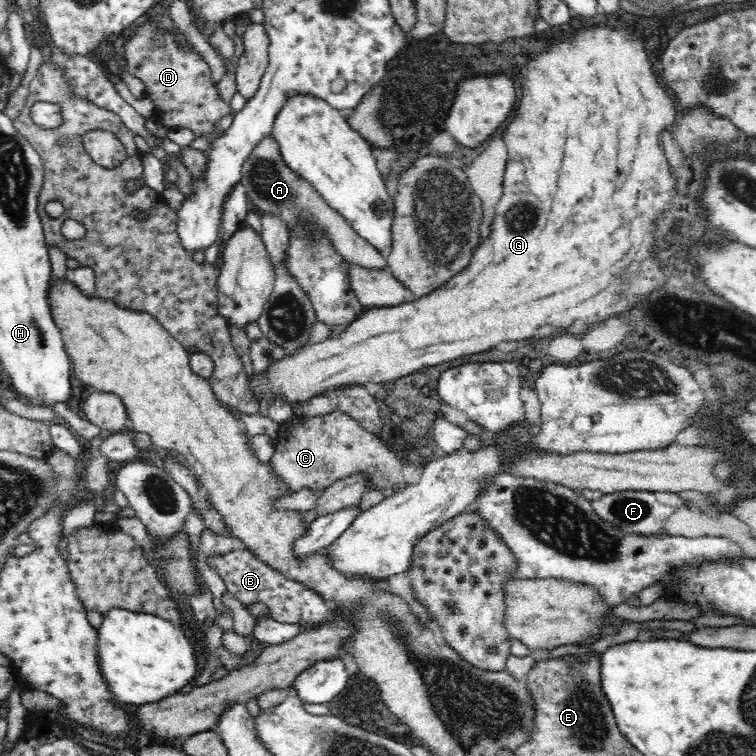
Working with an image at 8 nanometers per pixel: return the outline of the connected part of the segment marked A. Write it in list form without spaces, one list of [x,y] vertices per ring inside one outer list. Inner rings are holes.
[[[272,133],[264,136],[250,156],[246,158],[242,166],[241,183],[246,189],[248,202],[254,208],[258,208],[261,214],[272,213],[282,218],[286,223],[288,232],[306,229],[304,237],[306,240],[318,240],[318,238],[330,239],[330,245],[342,255],[347,262],[371,268],[372,270],[383,270],[387,267],[386,259],[379,250],[376,250],[369,242],[366,242],[351,226],[350,223],[318,194],[307,180],[300,178],[283,161],[279,144],[273,138]],[[306,225],[306,228],[301,228]],[[310,231],[310,234],[307,232]]]

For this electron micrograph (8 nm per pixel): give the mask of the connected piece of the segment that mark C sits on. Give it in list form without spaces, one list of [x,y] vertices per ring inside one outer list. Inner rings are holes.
[[[338,408],[330,414],[296,418],[291,423],[282,424],[277,430],[269,465],[294,493],[302,489],[323,491],[334,482],[356,473],[370,479],[370,490],[391,494],[408,486],[402,473],[402,461],[394,450],[390,450],[377,434],[367,431]]]

